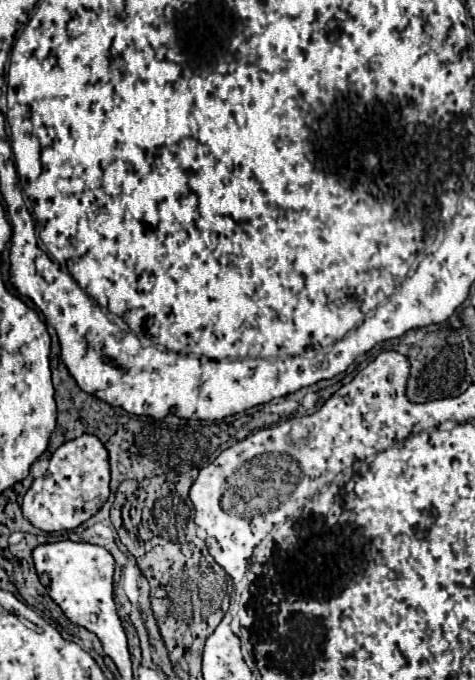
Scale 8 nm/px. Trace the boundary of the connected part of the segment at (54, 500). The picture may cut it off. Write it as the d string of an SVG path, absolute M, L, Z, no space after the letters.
M83 434L55 450L49 460L49 472L43 478L37 478L23 496L23 516L47 534L73 530L97 514L97 510L107 502L111 494L109 480L109 456L105 446L97 436Z

